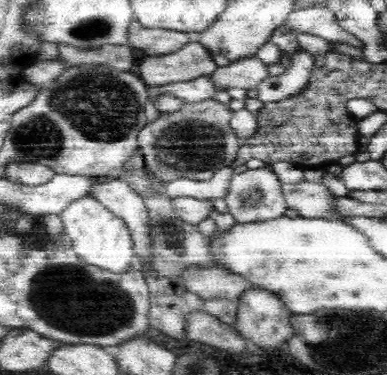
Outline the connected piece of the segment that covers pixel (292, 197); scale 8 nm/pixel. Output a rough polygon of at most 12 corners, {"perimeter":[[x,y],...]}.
{"perimeter":[[282,183],[285,207],[298,217],[340,221],[322,183]]}

